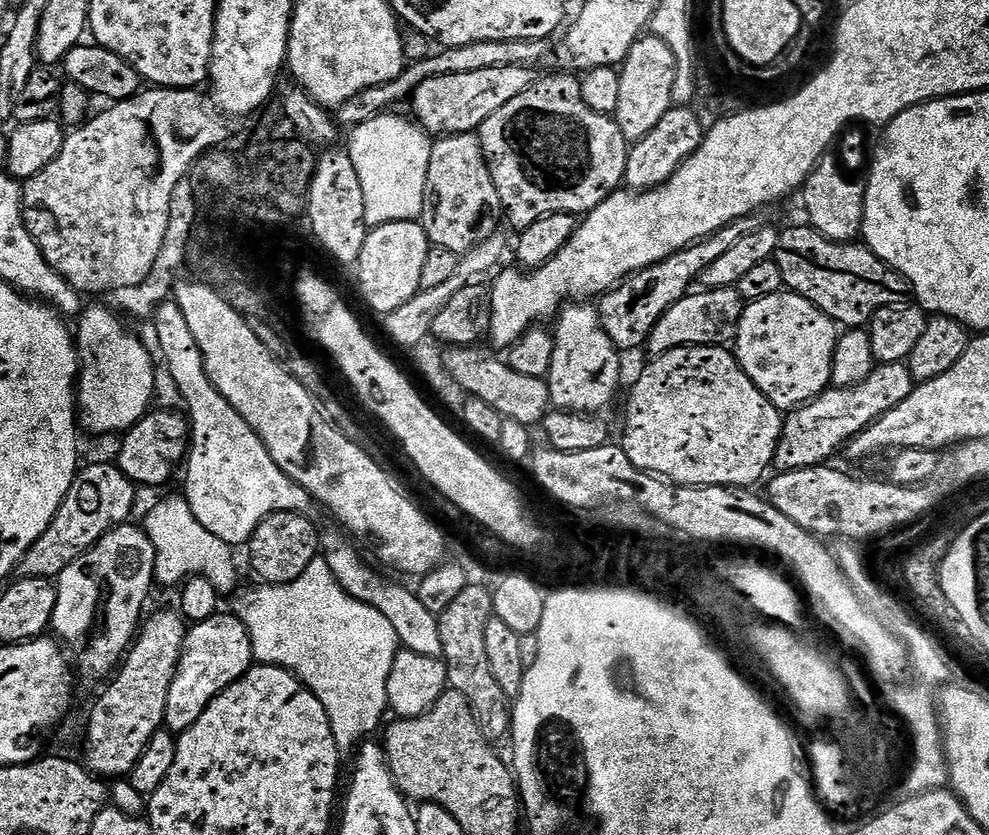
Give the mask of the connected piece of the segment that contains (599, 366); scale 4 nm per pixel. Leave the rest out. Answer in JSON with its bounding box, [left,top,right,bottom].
[546,302,621,414]

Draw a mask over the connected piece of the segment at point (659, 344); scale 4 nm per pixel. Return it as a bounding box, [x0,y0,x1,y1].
[646,288,746,358]

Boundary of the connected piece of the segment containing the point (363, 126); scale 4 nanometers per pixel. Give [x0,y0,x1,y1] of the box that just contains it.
[346,114,433,229]

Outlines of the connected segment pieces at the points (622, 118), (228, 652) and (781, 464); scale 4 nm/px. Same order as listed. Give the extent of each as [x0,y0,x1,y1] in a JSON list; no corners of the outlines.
[[614,34,675,142],[163,614,253,734],[775,363,914,472]]

